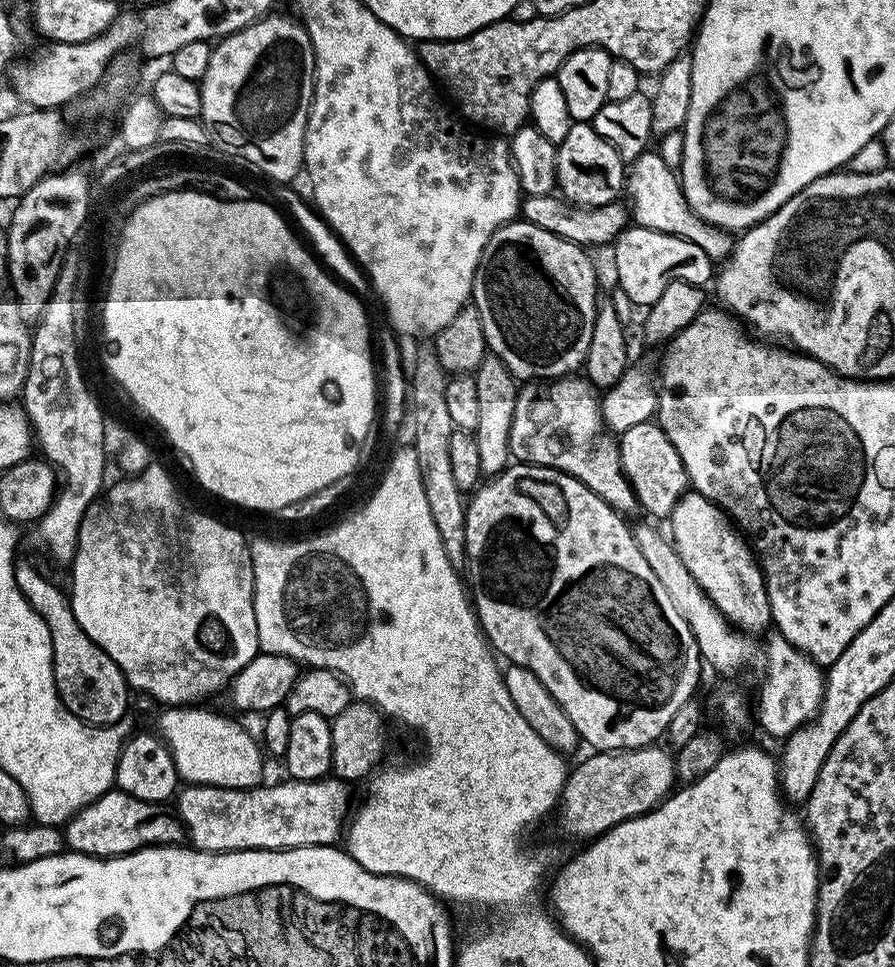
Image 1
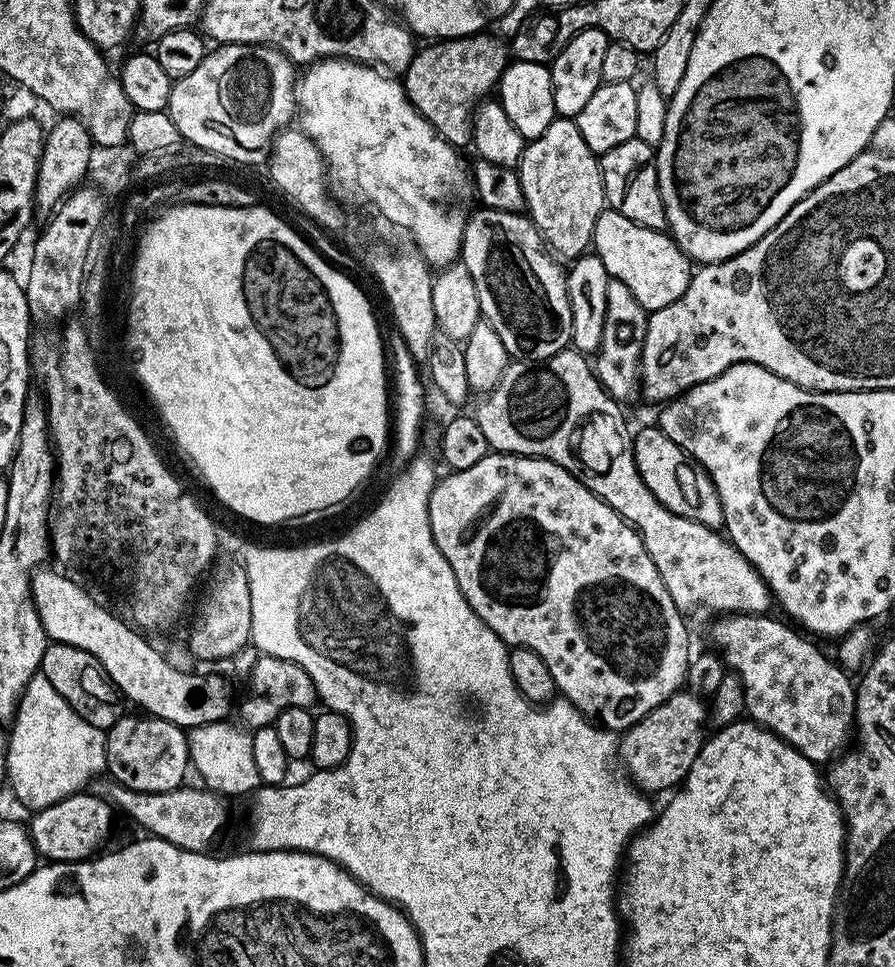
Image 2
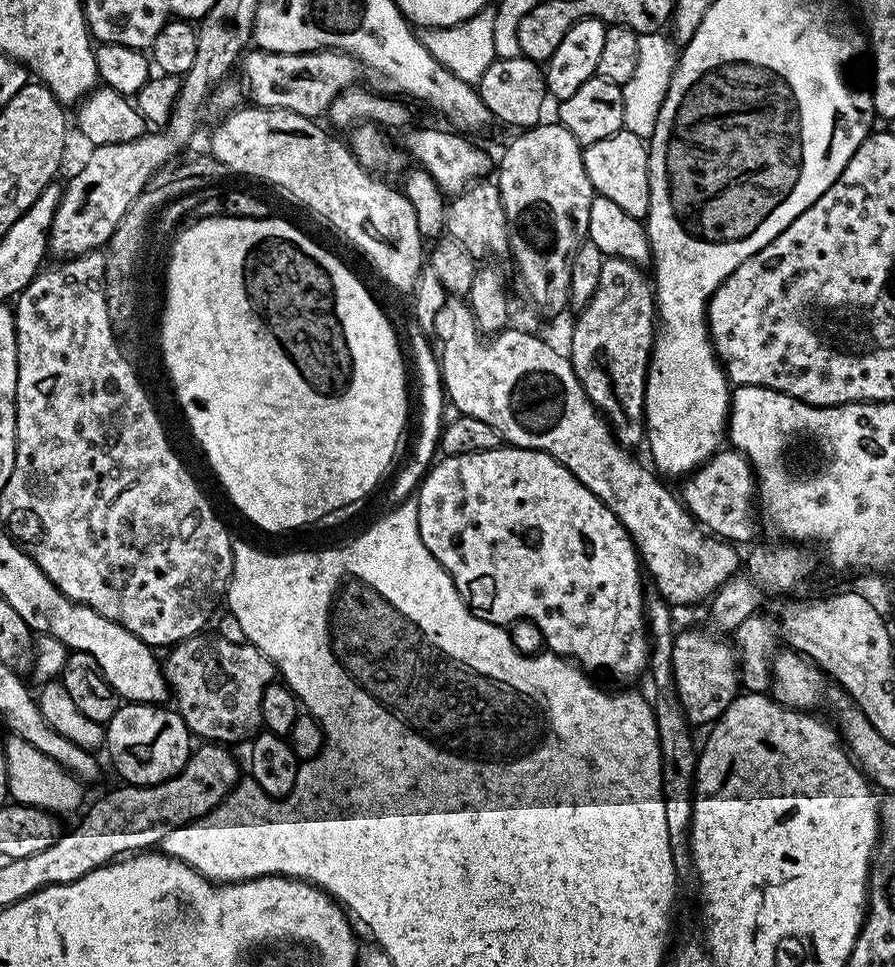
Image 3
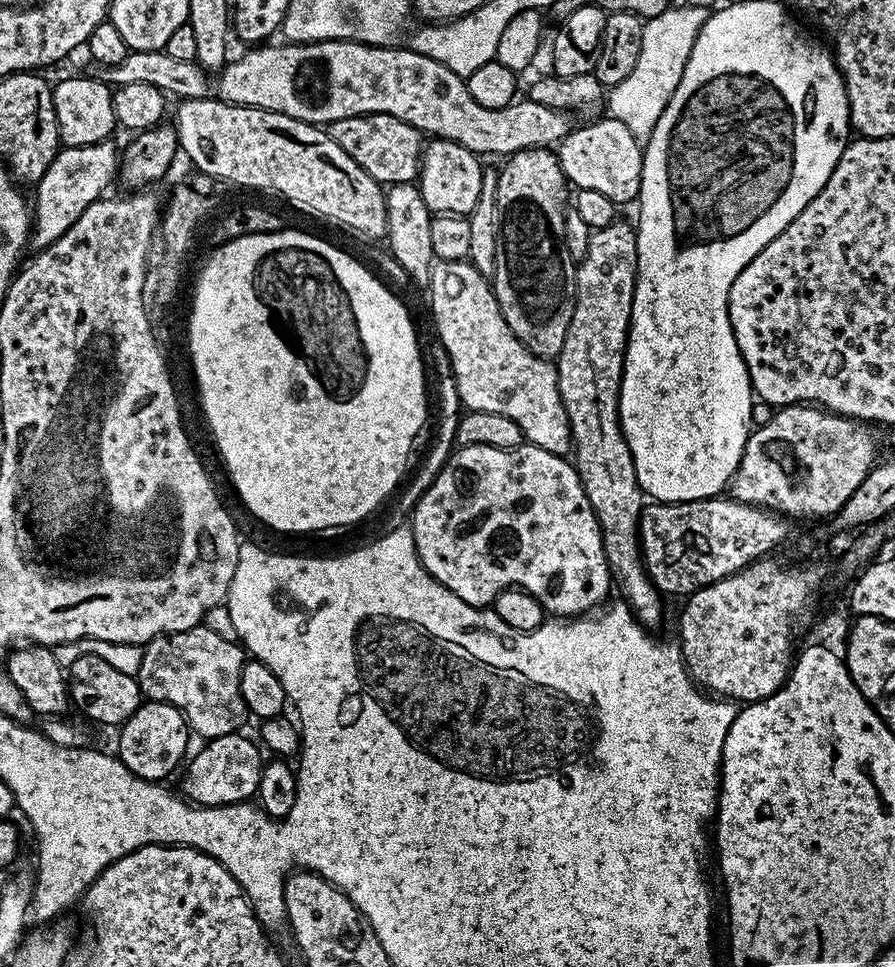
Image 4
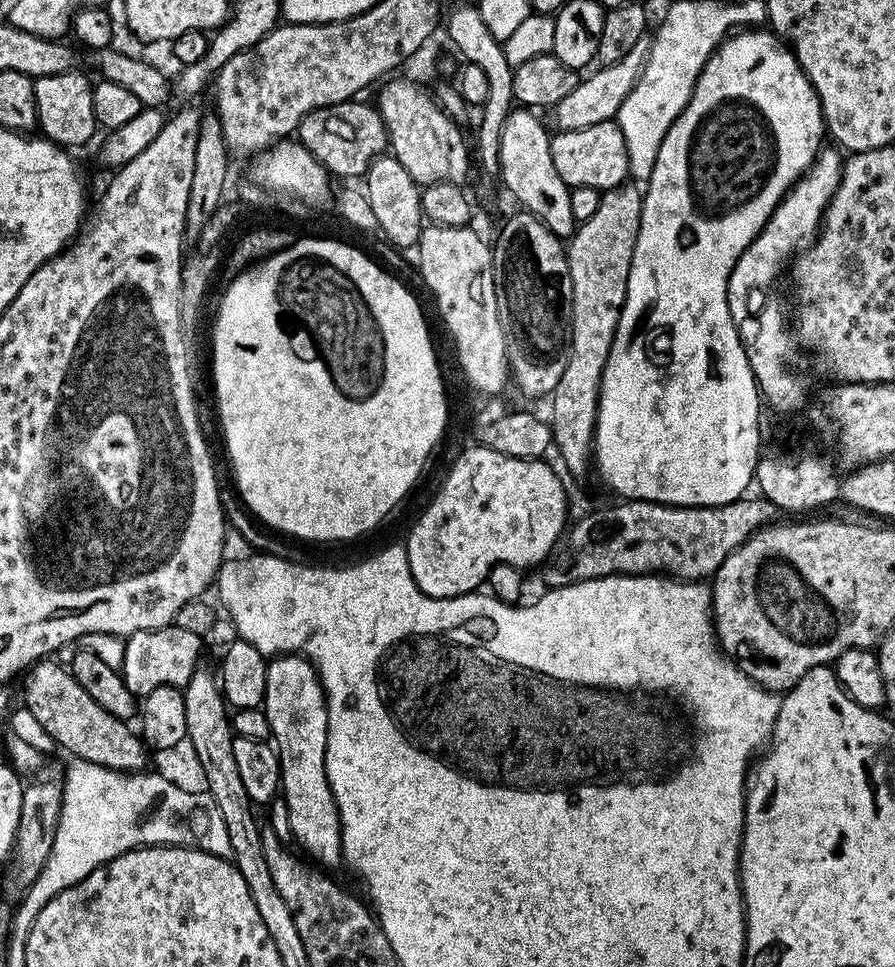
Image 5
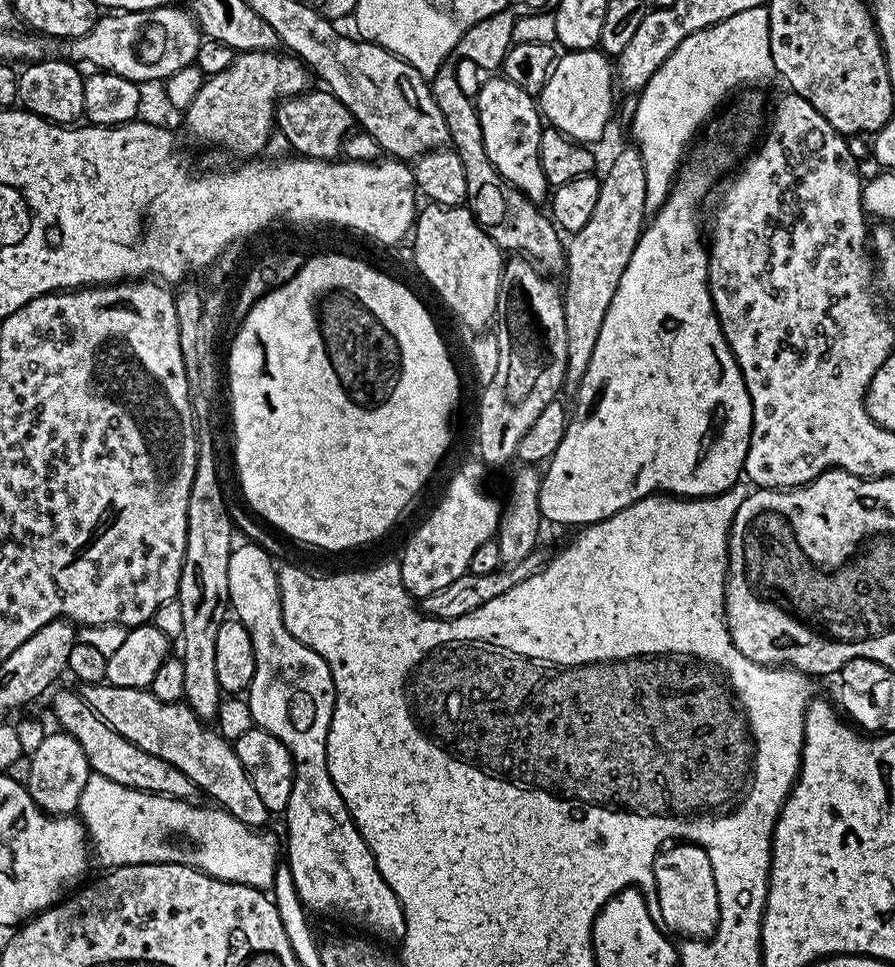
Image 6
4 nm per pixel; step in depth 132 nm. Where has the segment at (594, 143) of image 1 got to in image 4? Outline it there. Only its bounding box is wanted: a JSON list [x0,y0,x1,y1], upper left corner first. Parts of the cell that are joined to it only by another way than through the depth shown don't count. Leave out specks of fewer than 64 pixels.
[494,148,577,360]

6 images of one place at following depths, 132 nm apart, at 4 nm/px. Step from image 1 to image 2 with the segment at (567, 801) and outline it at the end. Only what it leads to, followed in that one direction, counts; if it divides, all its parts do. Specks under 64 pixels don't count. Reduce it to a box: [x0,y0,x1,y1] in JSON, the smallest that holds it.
[618,690,709,794]

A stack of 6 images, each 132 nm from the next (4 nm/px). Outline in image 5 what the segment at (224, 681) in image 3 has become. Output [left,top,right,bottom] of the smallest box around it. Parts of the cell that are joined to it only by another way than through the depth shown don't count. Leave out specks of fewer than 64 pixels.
[118,626,201,698]

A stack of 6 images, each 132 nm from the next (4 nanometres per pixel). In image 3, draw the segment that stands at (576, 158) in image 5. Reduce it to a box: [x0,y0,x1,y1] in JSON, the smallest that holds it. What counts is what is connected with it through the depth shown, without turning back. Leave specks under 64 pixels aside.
[583,131,650,221]

